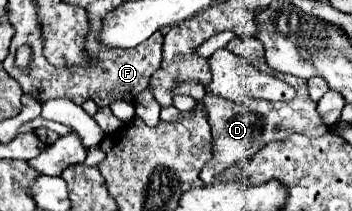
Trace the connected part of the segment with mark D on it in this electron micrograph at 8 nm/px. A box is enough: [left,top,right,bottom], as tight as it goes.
[201,76,327,186]

